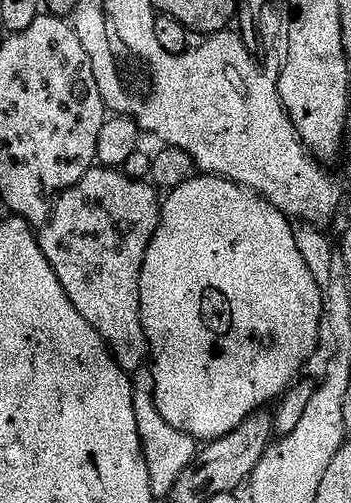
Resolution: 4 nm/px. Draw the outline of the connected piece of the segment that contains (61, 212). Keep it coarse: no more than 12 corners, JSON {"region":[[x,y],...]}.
{"region":[[94,167],[56,198],[41,250],[133,375],[152,184]]}

